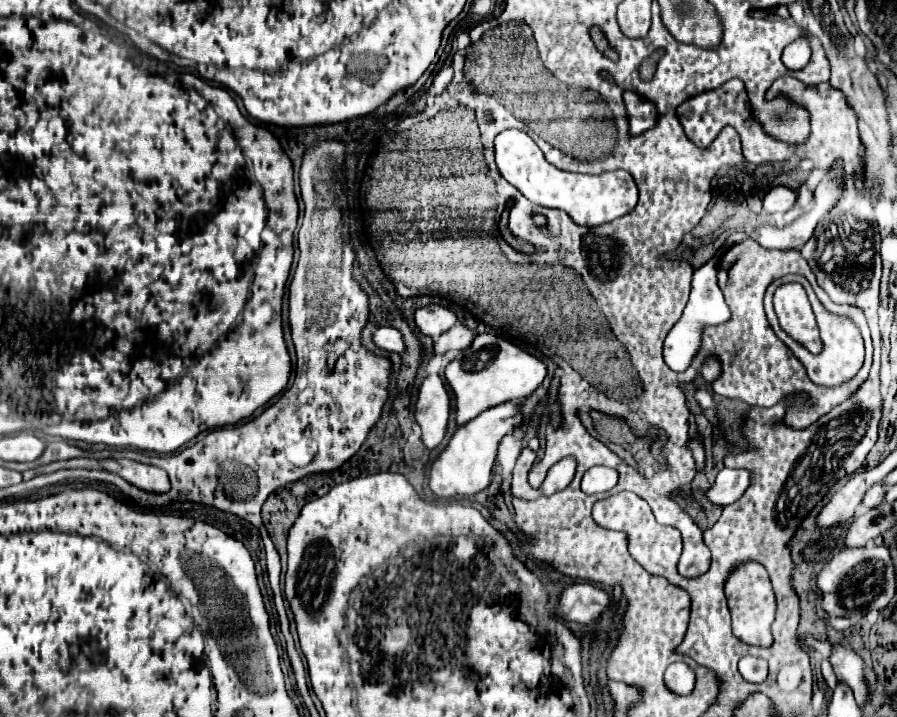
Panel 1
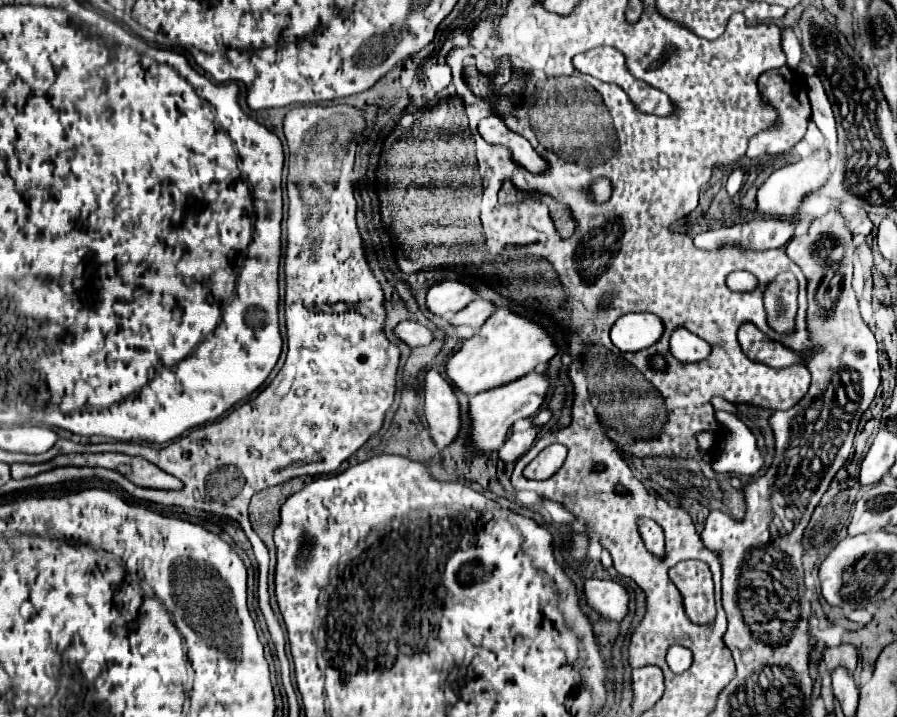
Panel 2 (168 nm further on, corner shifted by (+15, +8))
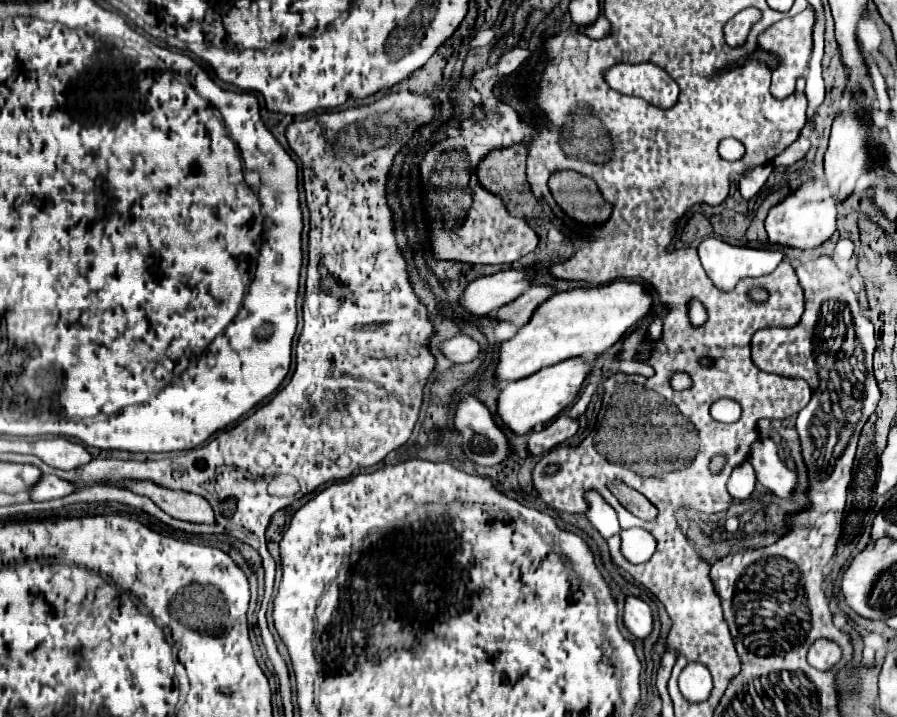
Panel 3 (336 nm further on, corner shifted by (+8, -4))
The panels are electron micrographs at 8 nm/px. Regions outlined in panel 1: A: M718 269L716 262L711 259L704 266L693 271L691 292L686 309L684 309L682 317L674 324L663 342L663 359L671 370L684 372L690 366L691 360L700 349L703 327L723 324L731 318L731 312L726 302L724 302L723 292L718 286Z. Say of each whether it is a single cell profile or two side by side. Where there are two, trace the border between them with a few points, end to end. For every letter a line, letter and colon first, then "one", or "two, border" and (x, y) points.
A: one

